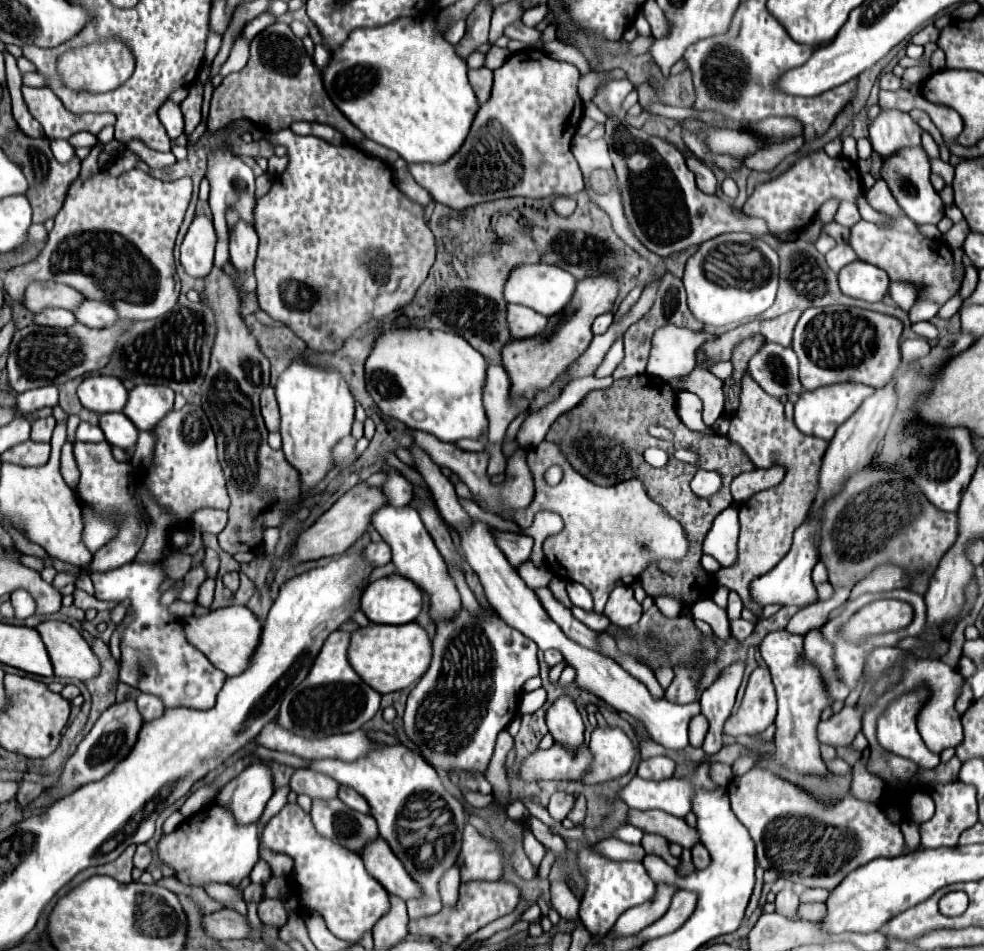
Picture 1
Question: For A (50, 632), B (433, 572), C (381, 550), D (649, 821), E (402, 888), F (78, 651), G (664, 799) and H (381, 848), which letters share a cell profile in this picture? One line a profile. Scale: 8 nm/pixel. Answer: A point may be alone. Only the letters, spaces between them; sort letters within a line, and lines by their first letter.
A F
B
C
D
E H
G

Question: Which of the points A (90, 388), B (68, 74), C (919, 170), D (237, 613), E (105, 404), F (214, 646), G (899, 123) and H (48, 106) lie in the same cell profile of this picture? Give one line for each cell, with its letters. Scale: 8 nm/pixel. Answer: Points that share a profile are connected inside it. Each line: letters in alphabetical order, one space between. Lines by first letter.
A E
B
C
D F
G
H

